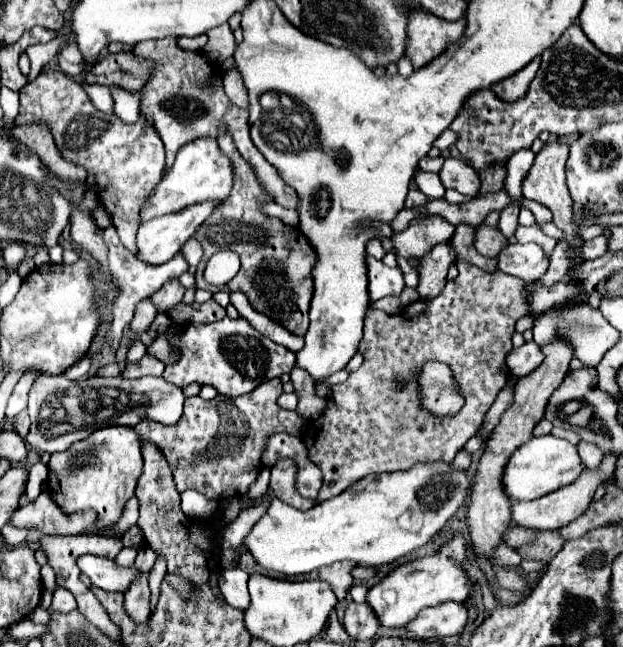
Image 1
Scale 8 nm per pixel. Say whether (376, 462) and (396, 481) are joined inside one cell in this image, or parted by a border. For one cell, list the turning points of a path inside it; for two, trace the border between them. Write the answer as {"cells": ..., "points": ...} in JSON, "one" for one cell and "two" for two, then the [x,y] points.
{"cells":"two","points":[[317,503],[339,496],[347,488],[356,484],[356,481],[365,479],[370,475],[405,471],[412,468],[412,465],[420,463],[451,463]]}

